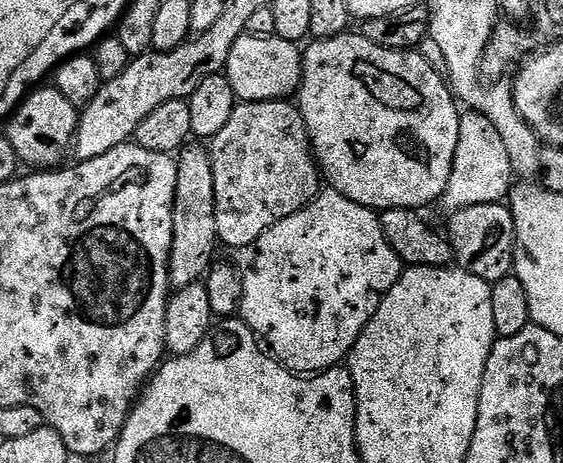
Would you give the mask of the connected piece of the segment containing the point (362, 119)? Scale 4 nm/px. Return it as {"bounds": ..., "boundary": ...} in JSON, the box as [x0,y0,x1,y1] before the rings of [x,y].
{"bounds":[296,33,460,170],"boundary":[[[354,33],[318,39],[304,49],[302,88],[296,94],[296,104],[302,110],[319,170],[330,169],[326,165],[330,141],[354,141],[370,129],[374,129],[374,137],[386,133],[391,142],[398,129],[418,129],[430,141],[434,137],[438,141],[458,141],[460,109],[454,106],[454,97],[441,75],[418,51],[385,49]]]}

